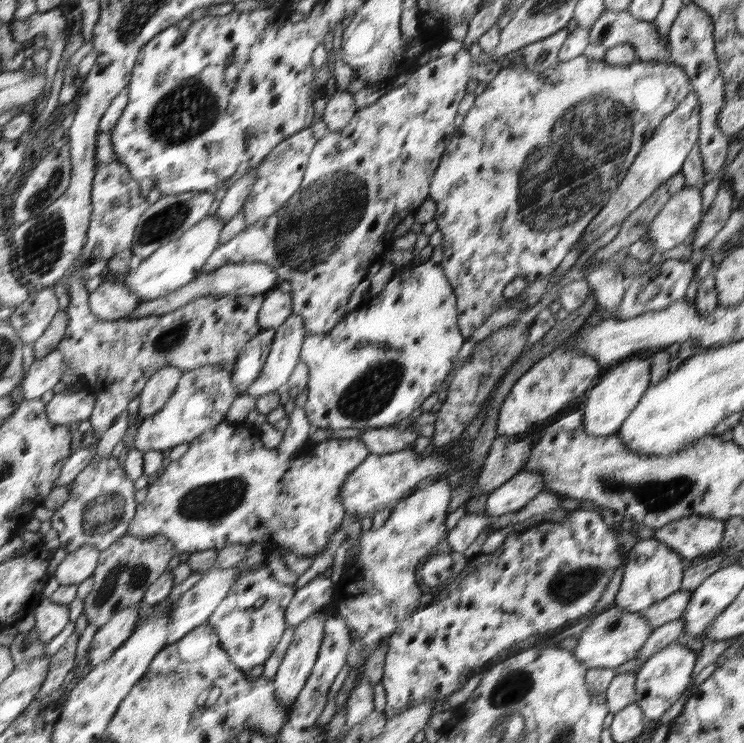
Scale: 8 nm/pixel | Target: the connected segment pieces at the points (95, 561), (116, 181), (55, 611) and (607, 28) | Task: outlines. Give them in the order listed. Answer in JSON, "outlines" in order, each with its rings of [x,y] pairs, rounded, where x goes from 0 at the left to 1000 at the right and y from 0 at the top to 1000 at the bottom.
{"outlines":[[[[113,734],[90,747],[74,770],[74,777],[86,789],[110,786],[129,773],[137,748],[138,743],[130,735]]],[[[163,217],[136,221],[129,231],[125,258],[126,291],[110,347],[114,351],[148,350],[161,339],[176,335],[187,301],[204,276],[200,266],[191,266],[188,244],[177,238],[172,222]]],[[[69,805],[56,808],[47,821],[48,844],[54,849],[56,865],[70,865],[95,838],[95,818],[78,813]]],[[[813,13],[794,38],[794,55],[812,65],[847,58],[860,82],[898,83],[899,65],[875,28],[858,27],[847,16]]]]}

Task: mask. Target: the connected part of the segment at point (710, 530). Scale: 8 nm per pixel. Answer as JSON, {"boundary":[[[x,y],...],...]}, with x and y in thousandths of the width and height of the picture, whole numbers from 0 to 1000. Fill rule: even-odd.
{"boundary":[[[930,693],[907,700],[892,709],[880,709],[878,724],[906,739],[919,754],[935,754],[946,746],[960,746],[969,735],[973,716],[973,701],[950,694]]]}

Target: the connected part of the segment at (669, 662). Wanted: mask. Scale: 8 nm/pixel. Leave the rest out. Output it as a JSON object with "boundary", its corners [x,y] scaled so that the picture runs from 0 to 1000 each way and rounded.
{"boundary":[[[906,864],[882,878],[860,898],[858,907],[853,907],[855,945],[872,972],[884,972],[884,966],[917,937],[917,931],[925,929],[925,925],[930,921],[930,910],[933,910],[933,894],[938,894],[935,878]]]}

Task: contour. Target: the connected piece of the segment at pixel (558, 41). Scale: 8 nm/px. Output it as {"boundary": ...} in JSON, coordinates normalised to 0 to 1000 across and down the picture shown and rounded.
{"boundary":[[[763,36],[754,38],[750,43],[728,54],[699,63],[699,73],[704,78],[706,90],[718,98],[727,98],[738,89],[747,85],[753,65],[763,48]]]}

